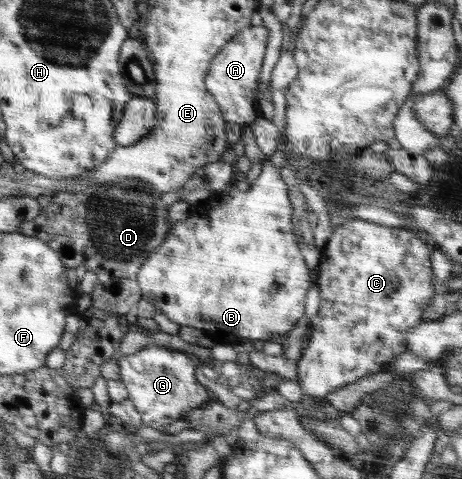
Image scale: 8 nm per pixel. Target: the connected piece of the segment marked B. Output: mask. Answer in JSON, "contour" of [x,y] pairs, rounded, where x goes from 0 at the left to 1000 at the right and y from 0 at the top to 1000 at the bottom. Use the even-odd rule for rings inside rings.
{"contour":[[[582,332],[567,353],[539,399],[519,401],[500,384],[478,401],[483,415],[470,420],[470,436],[411,445],[400,461],[374,468],[366,491],[297,570],[307,624],[390,681],[448,689],[476,720],[502,718],[511,708],[613,712],[658,660],[673,566],[639,499],[623,388]]]}

